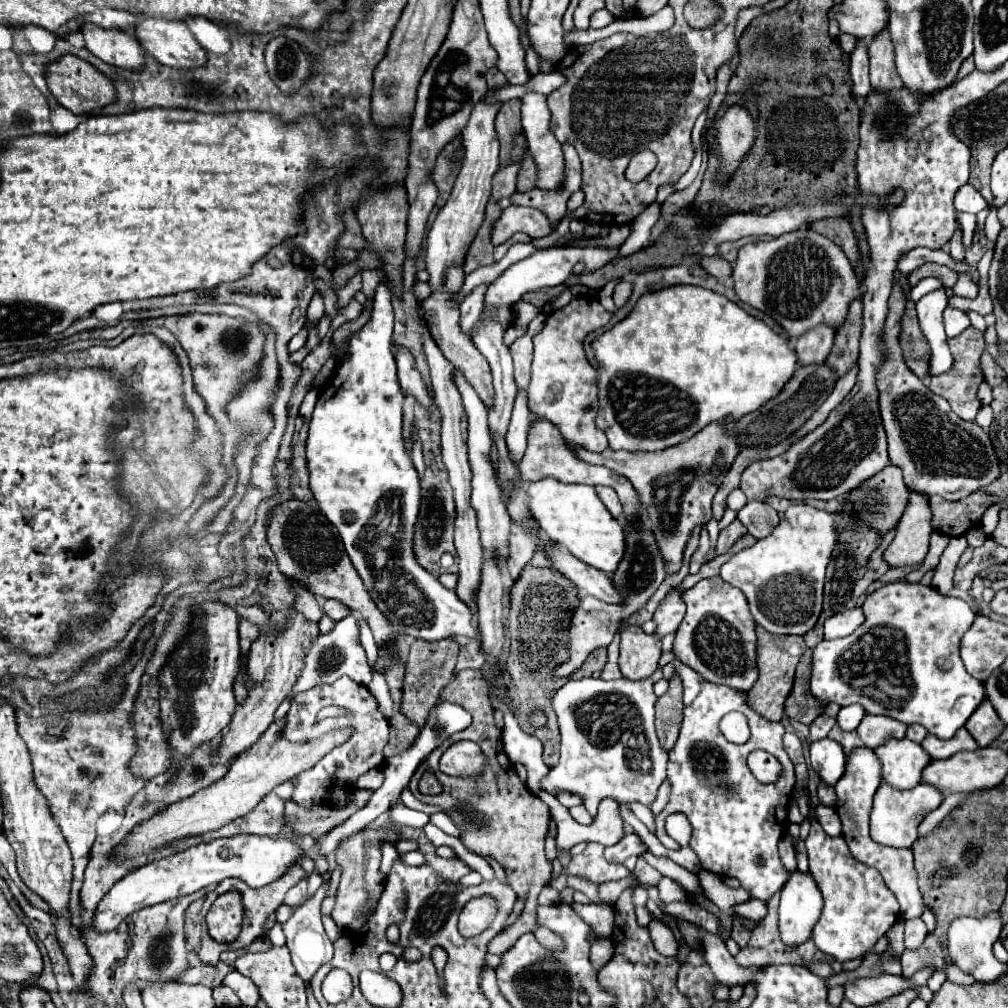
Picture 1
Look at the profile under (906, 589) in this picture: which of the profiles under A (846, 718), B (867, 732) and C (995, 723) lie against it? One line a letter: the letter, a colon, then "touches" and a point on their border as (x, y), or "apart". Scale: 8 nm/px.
A: touches (858, 703)
B: touches (889, 716)
C: touches (973, 711)

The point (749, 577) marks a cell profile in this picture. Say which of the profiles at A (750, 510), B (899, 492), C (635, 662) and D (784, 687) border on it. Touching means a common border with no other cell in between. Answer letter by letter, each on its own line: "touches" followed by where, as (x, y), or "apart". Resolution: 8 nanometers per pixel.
A: touches (773, 531)
B: touches (819, 508)
C: apart
D: touches (778, 634)

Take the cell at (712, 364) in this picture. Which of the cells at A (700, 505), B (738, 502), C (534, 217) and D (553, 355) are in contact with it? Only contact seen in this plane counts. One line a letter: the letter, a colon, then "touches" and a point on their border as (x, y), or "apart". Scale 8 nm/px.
A: touches (670, 446)
B: apart
C: apart
D: touches (598, 409)

